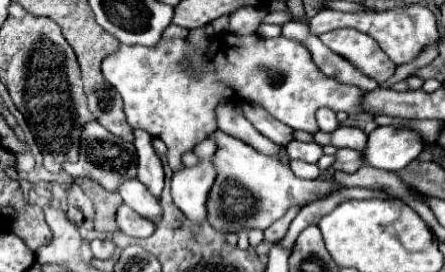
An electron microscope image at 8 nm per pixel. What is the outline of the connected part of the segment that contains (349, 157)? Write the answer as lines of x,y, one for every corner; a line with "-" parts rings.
340,148
340,150
338,150
338,154
336,154
336,164
334,164
334,166
330,166
330,170
326,170
320,178
332,180
332,174
334,174
336,170
342,170
342,172
348,172
348,174
350,174
350,172
354,172
354,170
358,170
358,168
362,168
362,166
364,166
362,158
364,158
364,154
362,154
360,150

